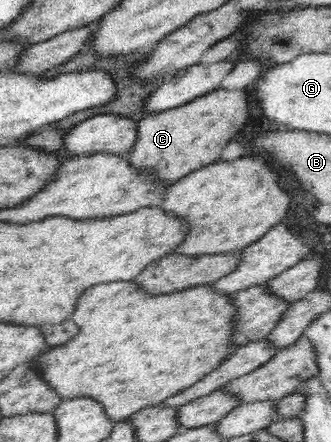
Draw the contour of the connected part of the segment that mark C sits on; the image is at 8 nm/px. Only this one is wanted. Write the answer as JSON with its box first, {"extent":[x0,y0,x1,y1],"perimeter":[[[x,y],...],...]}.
{"extent":[127,88,249,186],"perimeter":[[[217,88],[183,106],[146,116],[138,123],[137,142],[127,155],[129,163],[138,171],[154,171],[160,181],[171,186],[221,157],[223,149],[246,126],[249,107],[249,88]]]}

